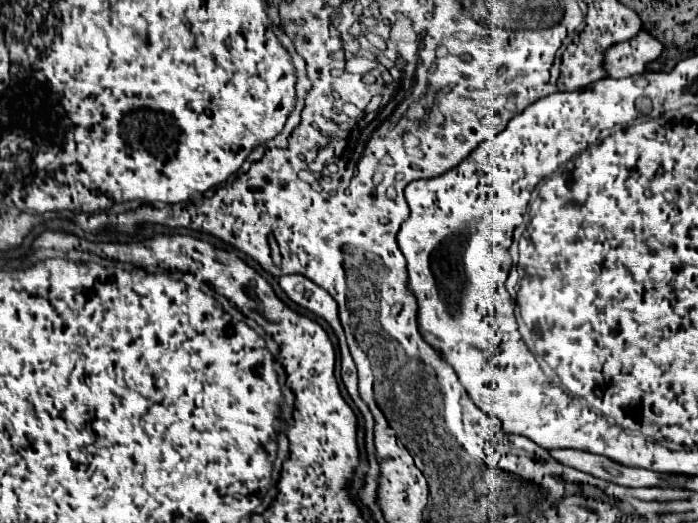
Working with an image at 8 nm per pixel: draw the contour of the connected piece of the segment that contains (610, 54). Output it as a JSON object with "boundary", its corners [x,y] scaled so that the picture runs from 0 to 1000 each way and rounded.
{"boundary":[[[915,59],[913,75],[904,75],[901,82],[884,82],[867,101],[867,132],[872,136],[872,147],[890,151],[915,143],[924,136],[924,124],[930,117],[944,113],[950,98],[950,86],[936,75],[927,59]]]}

